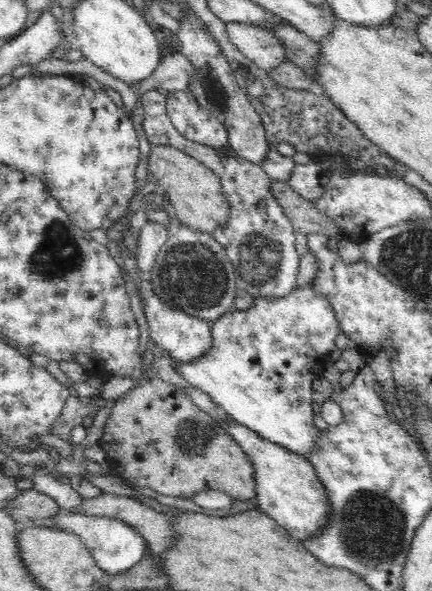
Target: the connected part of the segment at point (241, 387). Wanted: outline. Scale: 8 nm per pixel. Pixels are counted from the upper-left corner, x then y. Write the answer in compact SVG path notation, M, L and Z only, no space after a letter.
M309 283L307 286L293 287L293 290L291 290L287 296L278 299L254 297L252 305L249 308L241 310L236 309L234 312L227 311L220 319L214 320L210 325L211 337L213 337L213 348L211 348L205 356L201 356L199 360L195 360L195 362L189 362L189 364L188 362L177 362L177 366L174 366L174 371L179 373L183 379L189 382L190 386L209 395L211 401L217 404L217 407L221 407L233 421L237 421L239 424L257 431L263 438L266 438L279 446L285 447L290 451L308 458L316 449L316 438L320 431L315 427L313 421L313 418L315 418L315 412L313 412L314 401L311 397L314 393L313 380L319 379L323 375L325 362L328 362L331 351L336 347L335 339L341 330L339 321L337 321L337 317L335 317L335 311L333 311L333 307L331 307L329 300L323 297L319 291L315 291L313 285Z

